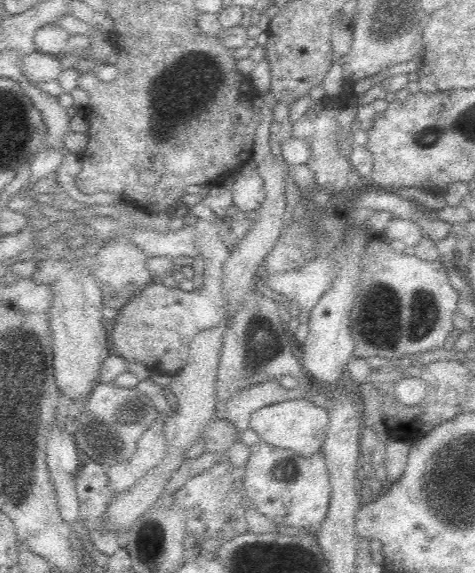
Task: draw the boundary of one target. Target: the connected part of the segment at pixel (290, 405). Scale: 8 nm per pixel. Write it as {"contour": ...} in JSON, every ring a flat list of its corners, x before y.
{"contour":[[306,399,282,401,276,405,264,406,250,415,250,429,256,432,258,439,268,445,276,445,282,449,292,449,296,455,308,458,320,452,328,431,327,405,315,406]]}

